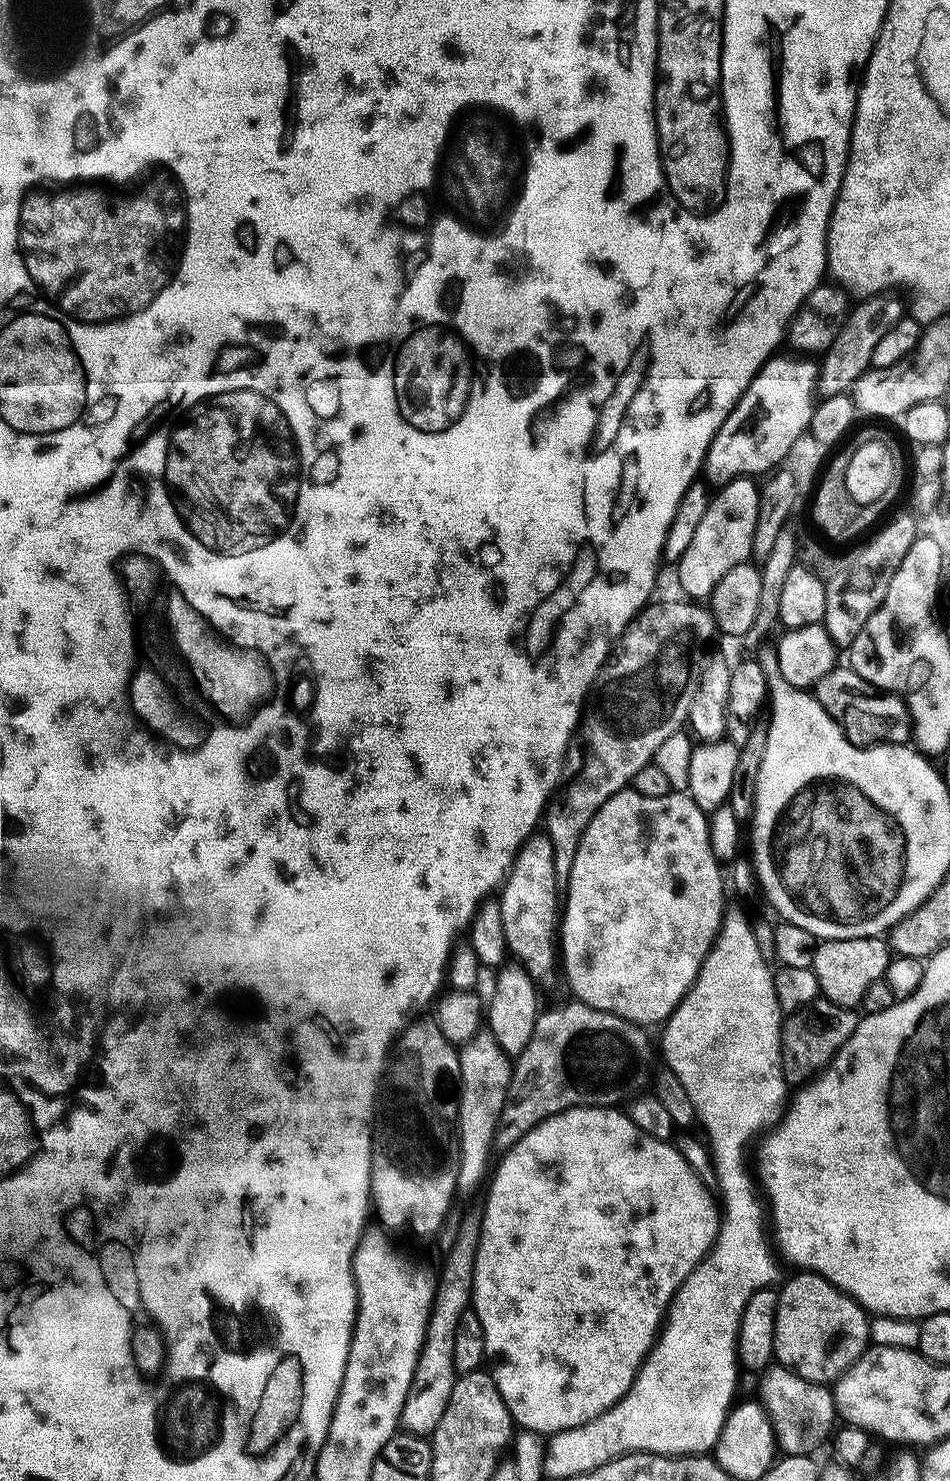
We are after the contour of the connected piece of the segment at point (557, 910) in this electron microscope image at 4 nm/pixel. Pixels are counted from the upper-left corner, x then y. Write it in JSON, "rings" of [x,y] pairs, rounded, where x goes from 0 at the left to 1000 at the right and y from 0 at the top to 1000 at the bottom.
{"rings":[[[562,563],[548,573],[528,598],[524,607],[534,642],[540,646],[543,645],[542,650],[551,654],[557,661],[565,665],[579,664],[587,659],[587,625],[592,621],[592,604],[583,593],[583,571],[579,571],[579,566],[575,563]]]}

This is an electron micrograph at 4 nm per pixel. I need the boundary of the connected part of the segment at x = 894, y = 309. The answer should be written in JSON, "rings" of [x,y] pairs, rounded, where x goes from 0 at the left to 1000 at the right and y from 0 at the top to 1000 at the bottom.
{"rings":[[[933,196],[911,199],[906,202],[909,203],[894,210],[887,220],[884,221],[884,225],[878,228],[871,238],[866,238],[861,247],[861,265],[864,268],[889,267],[901,260],[903,255],[907,255],[907,253],[918,248],[920,234],[924,234],[924,231],[937,223],[937,220],[941,220],[941,217],[945,217],[954,213],[953,203],[951,205],[945,201],[939,199],[943,199]]]}

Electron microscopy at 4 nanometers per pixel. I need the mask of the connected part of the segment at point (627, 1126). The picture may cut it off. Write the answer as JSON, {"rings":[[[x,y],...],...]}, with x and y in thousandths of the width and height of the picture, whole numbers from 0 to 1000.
{"rings":[[[652,747],[592,749],[562,760],[562,763],[558,763],[527,781],[531,781],[523,789],[521,787],[513,800],[509,822],[503,824],[505,838],[495,883],[503,887],[503,893],[507,893],[507,901],[512,903],[509,914],[516,921],[518,918],[516,928],[540,959],[551,966],[569,968],[598,966],[629,957],[663,939],[672,925],[691,907],[697,892],[703,888],[703,883],[707,881],[712,872],[749,843],[758,832],[760,821],[755,811],[754,813],[749,811],[747,804],[735,797],[713,773],[678,765],[667,759],[662,752]]]}

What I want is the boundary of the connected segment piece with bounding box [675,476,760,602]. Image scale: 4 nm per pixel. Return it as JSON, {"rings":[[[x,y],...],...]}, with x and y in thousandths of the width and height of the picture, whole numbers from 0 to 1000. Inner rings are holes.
{"rings":[[[779,321],[757,330],[758,332],[748,336],[743,347],[735,355],[735,361],[731,361],[726,366],[726,373],[718,374],[716,380],[711,384],[716,391],[716,397],[721,403],[737,406],[748,403],[752,396],[764,388],[764,385],[774,381],[784,380],[785,371],[791,368],[792,361],[798,352],[798,339],[800,338],[800,330],[795,323]],[[771,367],[775,367],[771,370]],[[742,370],[745,373],[758,373],[758,378],[745,378],[737,384],[737,378],[733,375]],[[784,373],[784,375],[783,375]]]}

